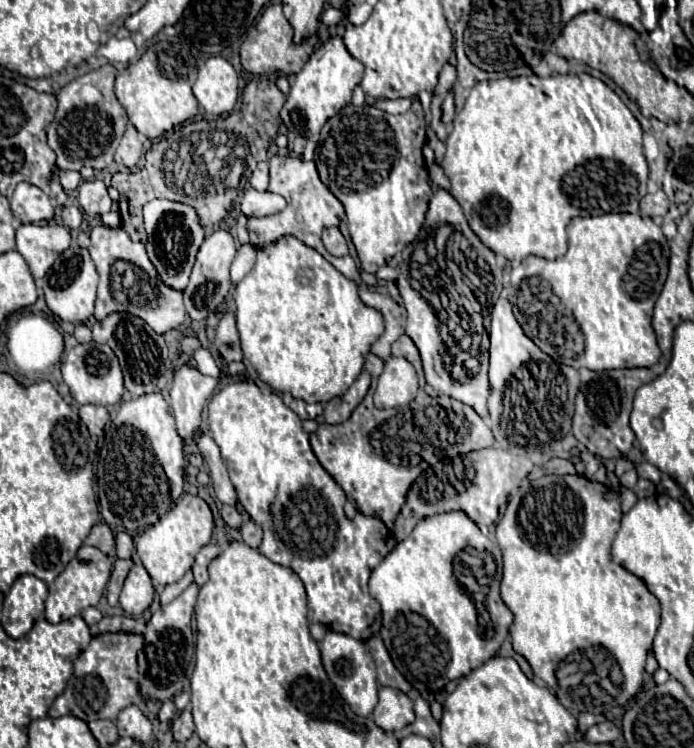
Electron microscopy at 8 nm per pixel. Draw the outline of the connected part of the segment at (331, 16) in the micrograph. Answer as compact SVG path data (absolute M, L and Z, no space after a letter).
M329 7L329 9L321 15L321 23L323 23L323 25L327 25L327 27L337 25L341 19L343 19L343 13L341 13L339 9L333 9L333 7Z

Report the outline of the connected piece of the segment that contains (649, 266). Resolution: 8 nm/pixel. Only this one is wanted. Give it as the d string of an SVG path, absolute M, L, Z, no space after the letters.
M607 213L599 217L573 217L565 235L567 253L563 257L547 261L531 255L521 267L525 277L537 275L549 281L553 293L573 311L585 335L585 353L579 365L591 371L655 365L661 349L657 341L635 341L635 325L651 325L653 305L667 277L669 245L661 227L639 215Z

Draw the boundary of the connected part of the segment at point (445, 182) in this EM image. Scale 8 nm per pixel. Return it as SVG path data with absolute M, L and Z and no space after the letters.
M436 162L428 165L428 174L431 177L431 181L435 183L435 185L439 185L439 187L443 187L443 189L449 189L451 185L449 185L449 179L447 179L447 175L443 173L443 169L441 169L441 165L438 165Z

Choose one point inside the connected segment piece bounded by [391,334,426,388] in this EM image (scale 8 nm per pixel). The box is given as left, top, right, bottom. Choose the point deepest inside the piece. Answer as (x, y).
(404, 347)

